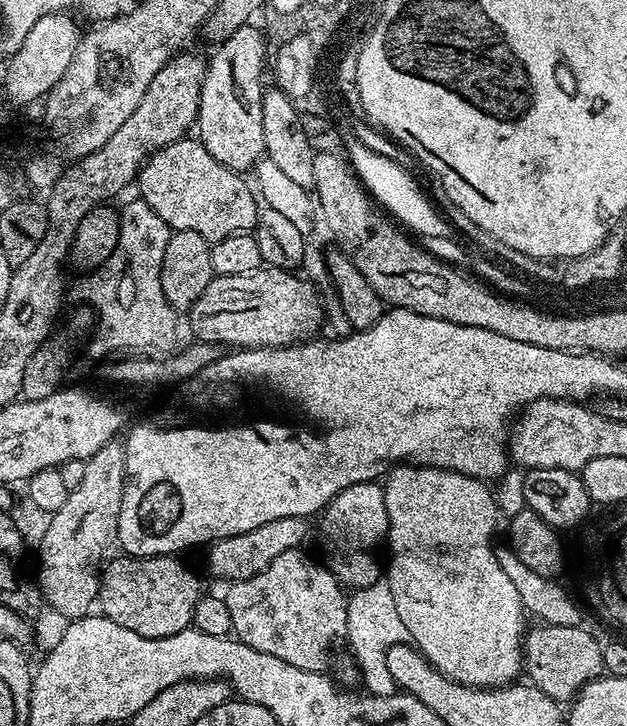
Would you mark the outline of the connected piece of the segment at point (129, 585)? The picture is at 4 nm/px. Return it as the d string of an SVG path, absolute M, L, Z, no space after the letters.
M120 554L117 560L109 559L103 565L98 593L98 608L118 626L126 626L126 630L134 630L134 634L142 634L142 638L161 640L170 634L178 634L192 623L194 606L200 601L202 589L200 580L183 564L183 559L170 556L130 556Z

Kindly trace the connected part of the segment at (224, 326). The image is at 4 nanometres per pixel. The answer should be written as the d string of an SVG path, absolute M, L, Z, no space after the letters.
M261 266L250 274L233 276L213 275L201 296L186 312L188 328L201 344L219 344L232 350L249 348L285 348L291 344L302 344L313 339L324 320L324 304L316 293L316 288L308 280L296 276L295 271L286 268Z

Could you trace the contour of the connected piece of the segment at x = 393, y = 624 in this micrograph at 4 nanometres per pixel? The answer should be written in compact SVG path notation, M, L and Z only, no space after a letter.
M377 582L357 588L347 597L346 606L346 644L352 647L352 656L360 667L360 676L369 693L374 696L394 696L398 689L390 678L386 666L386 654L393 644L402 644L408 640L406 626L402 626L402 617L394 606L394 594L390 594L387 582Z

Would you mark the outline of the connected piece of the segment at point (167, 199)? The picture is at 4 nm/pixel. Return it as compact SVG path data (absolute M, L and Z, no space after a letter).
M185 138L158 150L143 164L138 177L139 199L147 208L154 210L154 214L158 214L158 218L162 218L162 222L166 222L173 232L193 231L205 240L215 242L239 232L251 233L255 229L258 200L244 179L241 173L218 162L218 158L214 158L214 154L210 154L199 139Z

